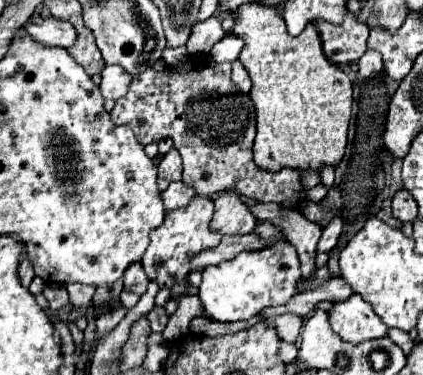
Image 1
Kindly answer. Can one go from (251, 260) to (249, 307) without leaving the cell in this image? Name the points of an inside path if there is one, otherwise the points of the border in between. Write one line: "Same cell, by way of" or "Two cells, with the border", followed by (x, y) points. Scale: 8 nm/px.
Same cell, by way of (239, 287), (250, 306)

